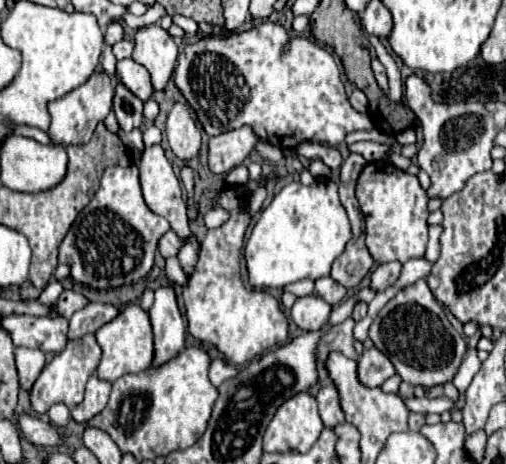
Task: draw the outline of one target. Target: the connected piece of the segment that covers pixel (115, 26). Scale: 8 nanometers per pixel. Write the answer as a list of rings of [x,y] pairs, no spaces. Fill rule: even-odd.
[[[111,22],[105,32],[105,42],[115,44],[119,40],[123,40],[123,26],[121,26],[121,22]]]

